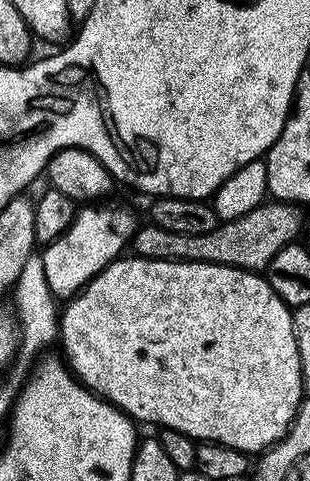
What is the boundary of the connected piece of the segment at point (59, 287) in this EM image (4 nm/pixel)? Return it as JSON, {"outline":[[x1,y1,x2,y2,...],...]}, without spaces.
{"outline":[[86,206,81,209,74,217,74,225,56,243,49,245,45,249,46,253,41,253,41,260,44,262,44,274,48,278,50,293,55,298,73,298,82,289,87,288,90,283,103,272,109,264,123,255,126,243,130,240,130,235,138,228,138,220,130,212,118,208,102,208,106,206]]}

